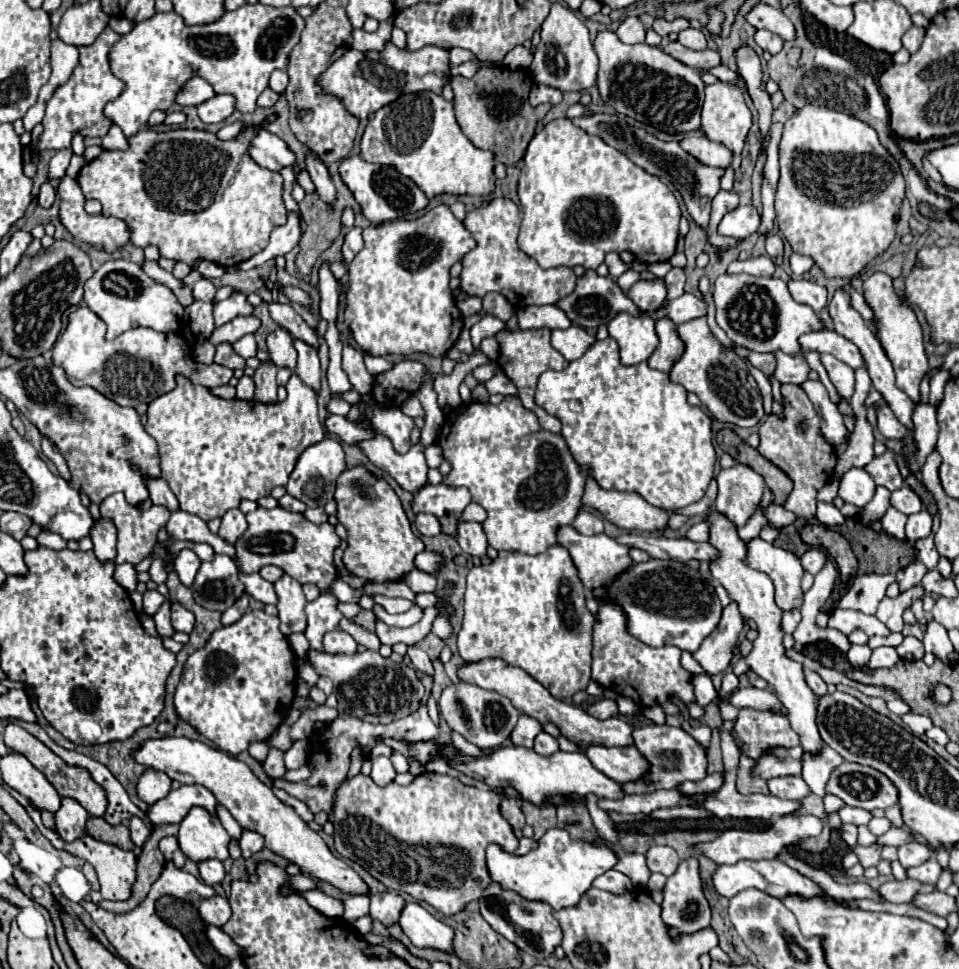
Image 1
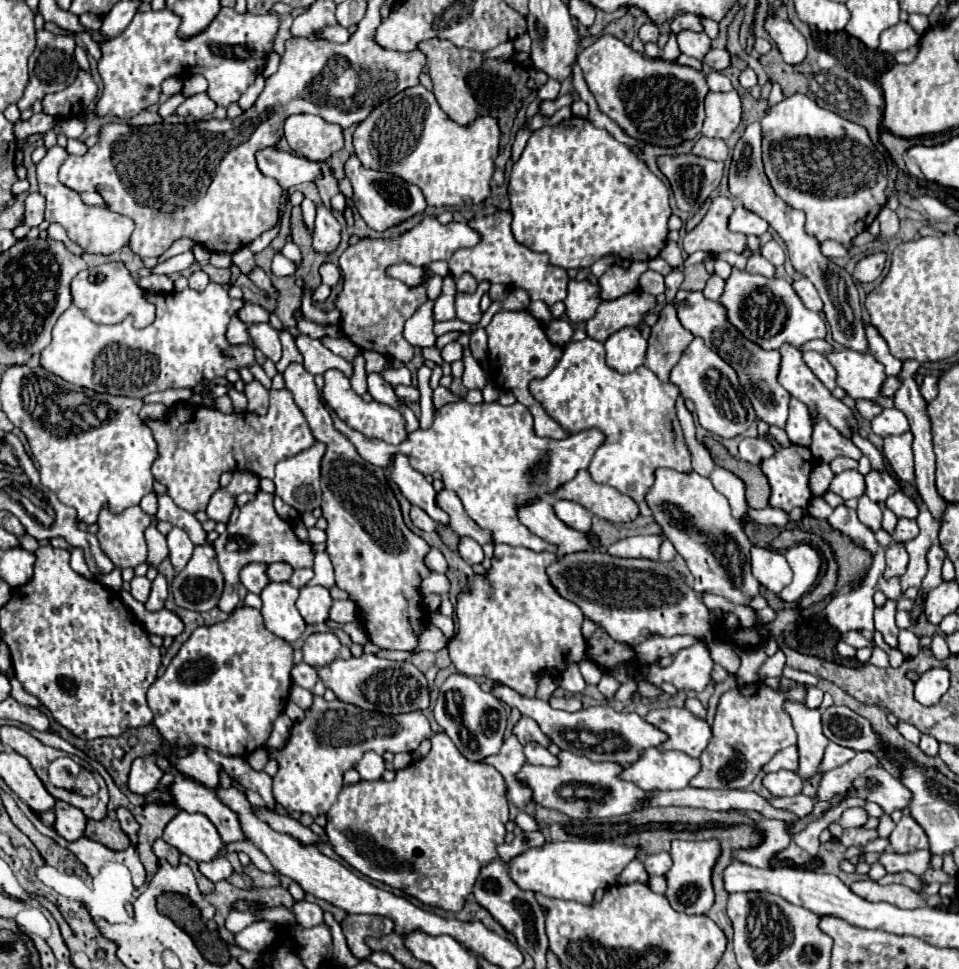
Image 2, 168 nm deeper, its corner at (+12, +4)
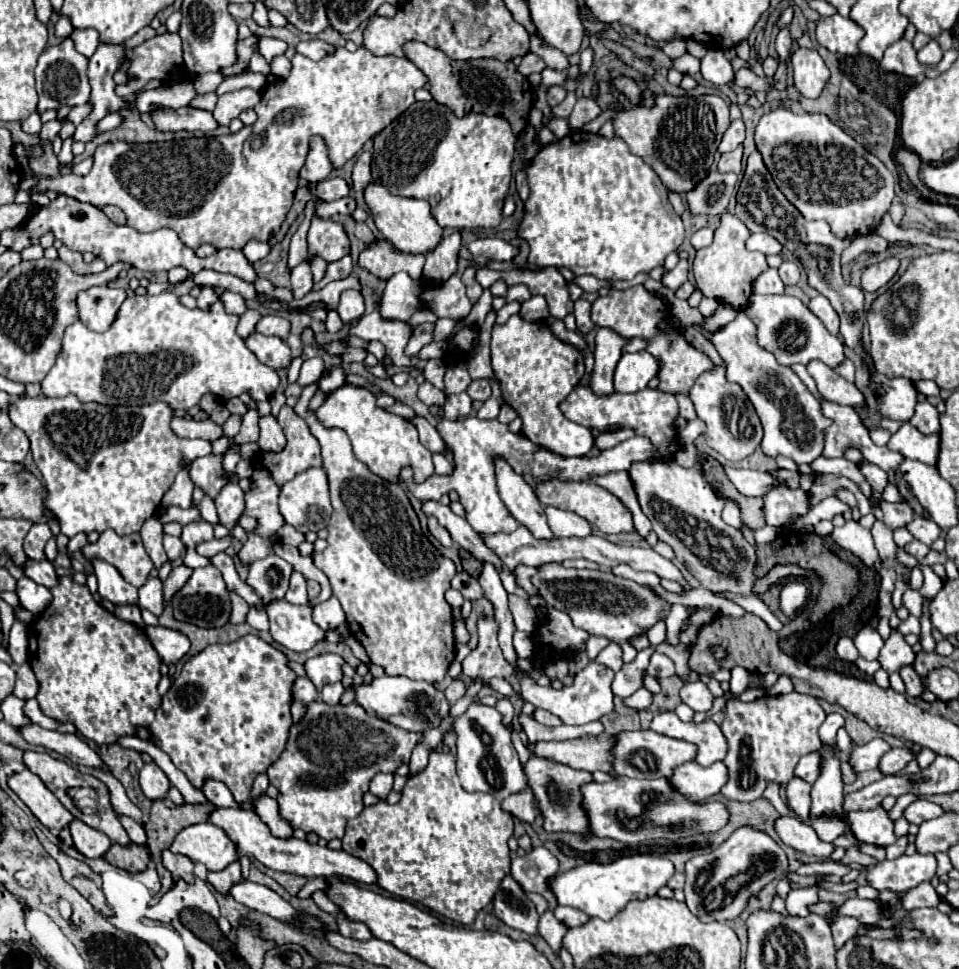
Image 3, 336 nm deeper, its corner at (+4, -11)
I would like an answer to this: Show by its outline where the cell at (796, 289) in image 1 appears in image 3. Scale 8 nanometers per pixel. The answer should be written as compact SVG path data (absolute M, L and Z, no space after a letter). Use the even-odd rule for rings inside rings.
M822 295L812 297L810 303L808 303L808 307L824 323L824 327L828 331L832 331L834 335L838 335L838 315L836 315L836 311L832 309L832 305L828 303L826 297L822 297Z

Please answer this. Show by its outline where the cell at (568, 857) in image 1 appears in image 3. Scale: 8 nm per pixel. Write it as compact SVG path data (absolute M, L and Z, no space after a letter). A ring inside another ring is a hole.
M634 853L606 865L596 861L586 861L570 871L554 875L548 881L548 887L556 895L558 905L568 905L584 911L590 917L608 921L612 919L612 915L616 915L616 911L624 909L628 901L646 899L654 895L662 885L666 885L666 881L672 875L674 875L674 865L665 856L655 853Z

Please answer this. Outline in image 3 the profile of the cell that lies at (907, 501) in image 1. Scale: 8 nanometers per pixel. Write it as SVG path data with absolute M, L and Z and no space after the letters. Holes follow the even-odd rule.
M914 517L906 529L922 543L932 545L932 541L940 535L940 527L936 527L936 523L932 523L932 519L924 519L924 517Z

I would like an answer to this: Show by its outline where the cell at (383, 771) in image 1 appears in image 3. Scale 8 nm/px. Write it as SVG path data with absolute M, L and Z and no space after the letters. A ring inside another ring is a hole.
M378 773L378 775L374 775L372 781L370 781L370 793L376 795L378 799L386 799L386 795L392 789L392 781L394 781L392 773Z

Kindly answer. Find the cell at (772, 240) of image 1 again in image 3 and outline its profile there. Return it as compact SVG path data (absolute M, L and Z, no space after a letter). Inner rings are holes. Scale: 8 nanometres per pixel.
M784 261L780 267L778 267L778 271L780 271L780 279L786 283L786 285L796 285L798 283L798 279L800 279L800 269L798 269L798 265L794 263L794 261Z

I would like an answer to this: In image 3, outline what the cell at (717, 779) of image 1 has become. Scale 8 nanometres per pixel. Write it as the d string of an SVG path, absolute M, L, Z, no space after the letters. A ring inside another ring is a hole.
M802 693L788 695L768 695L756 699L756 727L752 725L752 717L740 709L730 709L730 725L722 727L722 733L728 741L728 755L722 761L728 767L728 781L722 787L722 797L728 801L754 801L758 799L768 783L786 785L792 779L792 771L800 757L820 751L822 741L818 737L818 727L826 719L824 709L818 705L818 699Z

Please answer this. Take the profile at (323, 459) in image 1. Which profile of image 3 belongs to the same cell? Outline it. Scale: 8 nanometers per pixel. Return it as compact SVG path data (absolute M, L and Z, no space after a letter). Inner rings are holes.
M322 467L298 473L280 489L280 513L298 531L320 531L330 523L328 479Z

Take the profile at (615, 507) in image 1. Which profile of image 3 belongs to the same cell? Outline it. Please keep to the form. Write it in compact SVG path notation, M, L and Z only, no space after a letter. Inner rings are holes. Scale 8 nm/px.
M546 481L536 485L536 495L540 499L542 505L552 505L558 507L562 511L572 511L580 517L584 517L592 527L600 529L602 533L626 533L626 531L634 531L634 523L632 523L632 513L628 511L628 507L610 491L606 491L604 487L590 483L590 481Z

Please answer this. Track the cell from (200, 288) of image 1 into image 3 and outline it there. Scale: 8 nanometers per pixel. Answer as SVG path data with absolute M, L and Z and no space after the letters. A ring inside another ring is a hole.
M202 287L202 293L198 295L198 307L208 309L216 299L218 299L218 295L216 295L216 291L212 287Z

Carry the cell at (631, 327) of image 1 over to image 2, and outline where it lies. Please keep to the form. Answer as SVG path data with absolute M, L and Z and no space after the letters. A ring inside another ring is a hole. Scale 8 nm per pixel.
M632 326L622 328L604 342L606 364L620 374L634 372L638 366L644 364L646 346L648 342L642 338L640 330Z

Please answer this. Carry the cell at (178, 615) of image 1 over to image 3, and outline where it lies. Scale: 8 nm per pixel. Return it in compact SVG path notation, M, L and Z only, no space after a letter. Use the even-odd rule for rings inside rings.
M146 625L144 631L146 631L152 647L158 651L158 655L162 657L164 663L176 663L190 649L188 637L180 631L174 631L174 629L162 627L162 625L156 625L156 627Z

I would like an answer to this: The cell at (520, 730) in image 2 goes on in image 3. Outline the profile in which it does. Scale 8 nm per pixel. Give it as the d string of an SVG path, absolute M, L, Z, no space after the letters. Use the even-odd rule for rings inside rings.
M598 735L598 737L580 737L572 741L538 741L532 743L532 753L542 759L552 759L572 769L584 771L608 771L610 769L610 749L614 737Z

